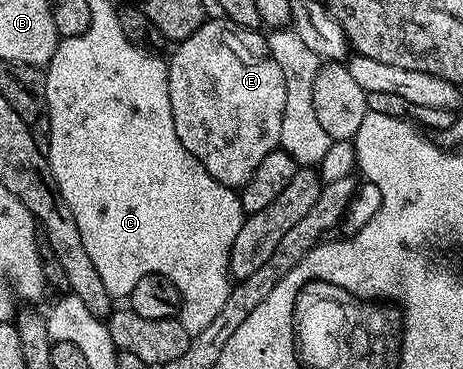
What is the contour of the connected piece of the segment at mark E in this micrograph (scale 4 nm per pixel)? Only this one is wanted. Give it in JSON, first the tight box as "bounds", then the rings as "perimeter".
{"bounds":[168,18,284,190],"perimeter":[[[225,18],[217,19],[207,19],[206,23],[200,26],[200,30],[196,30],[196,34],[175,47],[178,49],[175,50],[174,57],[169,57],[168,60],[168,98],[172,102],[172,122],[176,122],[176,134],[180,142],[184,142],[184,150],[191,152],[204,166],[204,170],[208,170],[208,174],[216,178],[216,182],[238,190],[250,181],[252,174],[256,174],[256,166],[260,166],[260,162],[264,162],[264,158],[268,158],[268,154],[275,152],[280,145],[280,130],[284,118],[284,74],[280,71],[280,66],[276,66],[276,58],[272,58],[266,45],[266,36],[261,31],[236,26],[236,22]]]}

